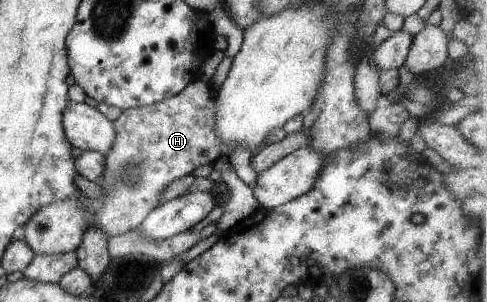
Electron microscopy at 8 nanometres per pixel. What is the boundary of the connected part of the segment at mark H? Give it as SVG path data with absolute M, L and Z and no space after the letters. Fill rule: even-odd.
M201 79L188 82L180 92L151 105L130 107L121 111L113 120L116 131L111 149L104 155L104 168L98 184L103 190L100 197L79 194L76 199L54 201L37 210L24 224L24 241L35 255L59 255L74 251L80 242L83 230L90 225L103 230L108 237L121 235L139 226L151 208L160 204L161 192L173 180L190 175L202 164L212 166L225 154L225 146L219 143L215 122L213 90Z

